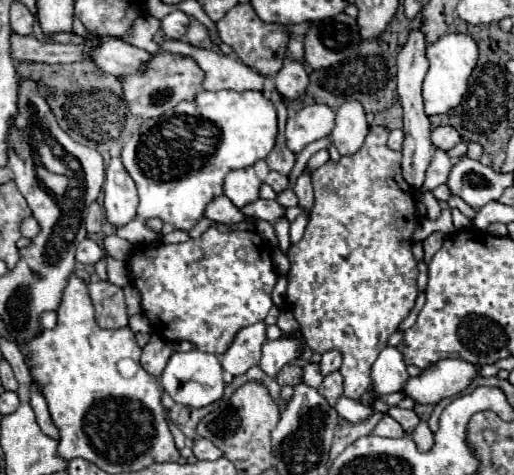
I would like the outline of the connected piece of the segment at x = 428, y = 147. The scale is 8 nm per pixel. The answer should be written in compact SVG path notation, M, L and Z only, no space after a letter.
M411 29L407 43L399 47L399 55L397 55L397 95L399 95L399 103L403 107L403 133L405 133L405 141L403 141L403 159L401 159L401 167L403 167L403 179L413 187L419 189L423 185L425 179L425 169L429 165L429 159L433 157L435 145L429 139L429 117L423 111L423 97L421 97L421 83L423 77L427 75L429 69L429 61L425 55L427 49L427 39L425 33L421 29Z

